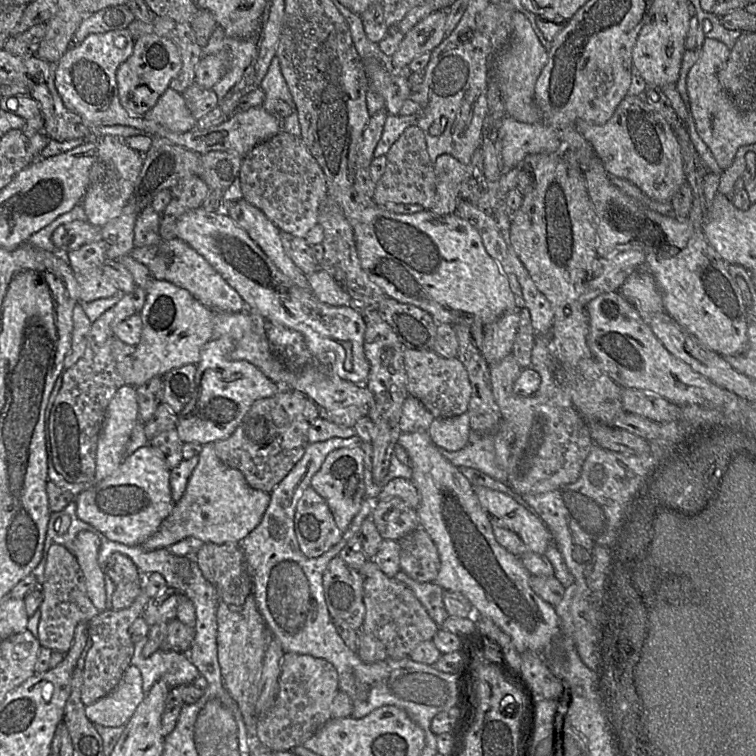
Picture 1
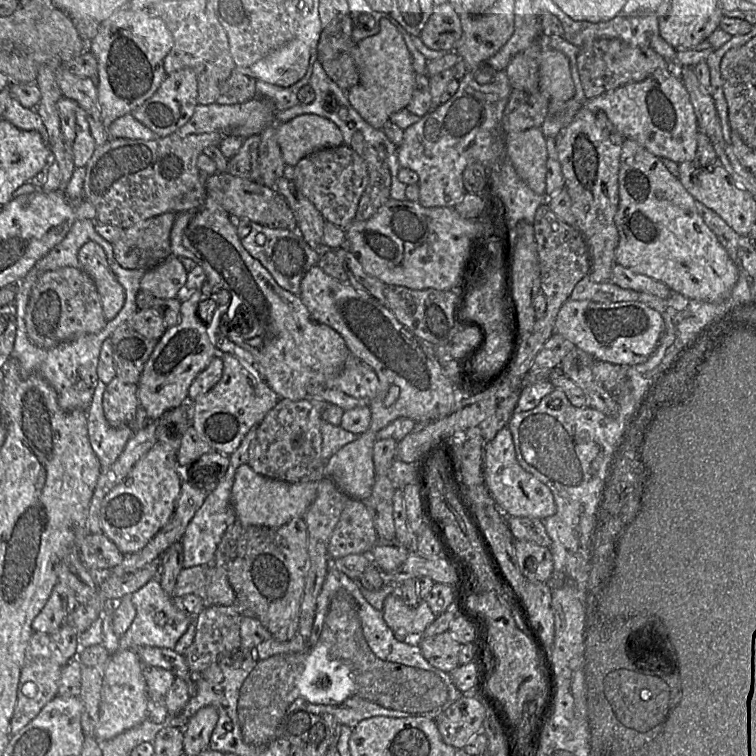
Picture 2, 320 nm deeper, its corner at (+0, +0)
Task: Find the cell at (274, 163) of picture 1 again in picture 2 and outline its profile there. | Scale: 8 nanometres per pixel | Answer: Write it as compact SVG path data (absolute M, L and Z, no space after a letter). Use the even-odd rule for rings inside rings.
M344 144L315 151L294 166L285 165L284 176L293 181L297 190L314 204L325 221L343 229L354 222L359 201L368 184L365 161Z

